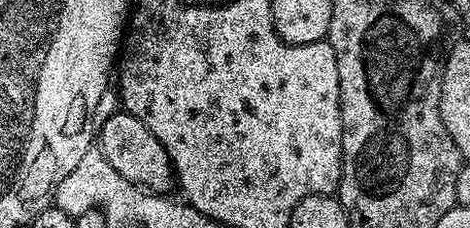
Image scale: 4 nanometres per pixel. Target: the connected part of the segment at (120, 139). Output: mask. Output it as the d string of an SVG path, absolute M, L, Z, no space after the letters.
M123 110L110 113L105 118L104 125L101 128L99 125L98 147L106 162L110 162L110 166L114 166L114 170L118 170L118 174L122 174L126 182L157 194L171 193L171 188L174 188L172 163L162 142L158 142L158 138L154 138L147 126L134 118L134 114Z

